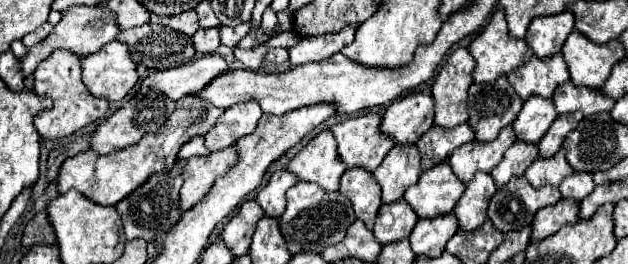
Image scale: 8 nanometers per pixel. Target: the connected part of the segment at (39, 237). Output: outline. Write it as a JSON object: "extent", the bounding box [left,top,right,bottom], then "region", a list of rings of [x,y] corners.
{"extent":[22,212,56,248],"region":[[[40,212],[36,214],[24,228],[24,234],[22,234],[22,246],[24,248],[30,248],[34,244],[56,244],[56,236],[54,236],[54,230],[50,228],[50,222],[46,218],[46,212]]]}

